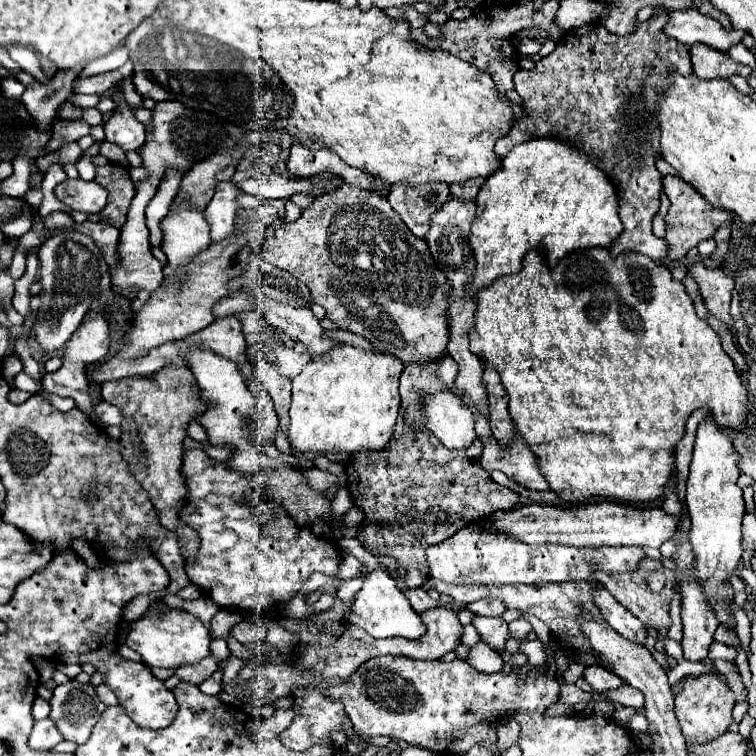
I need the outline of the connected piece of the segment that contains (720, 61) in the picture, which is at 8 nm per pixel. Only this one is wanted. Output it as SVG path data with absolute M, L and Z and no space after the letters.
M694 44L690 48L692 54L692 66L694 66L694 74L700 80L712 80L712 78L730 78L734 74L740 74L744 78L748 78L752 74L750 66L744 64L736 64L734 60L730 60L728 54L714 50L710 46L704 44Z

